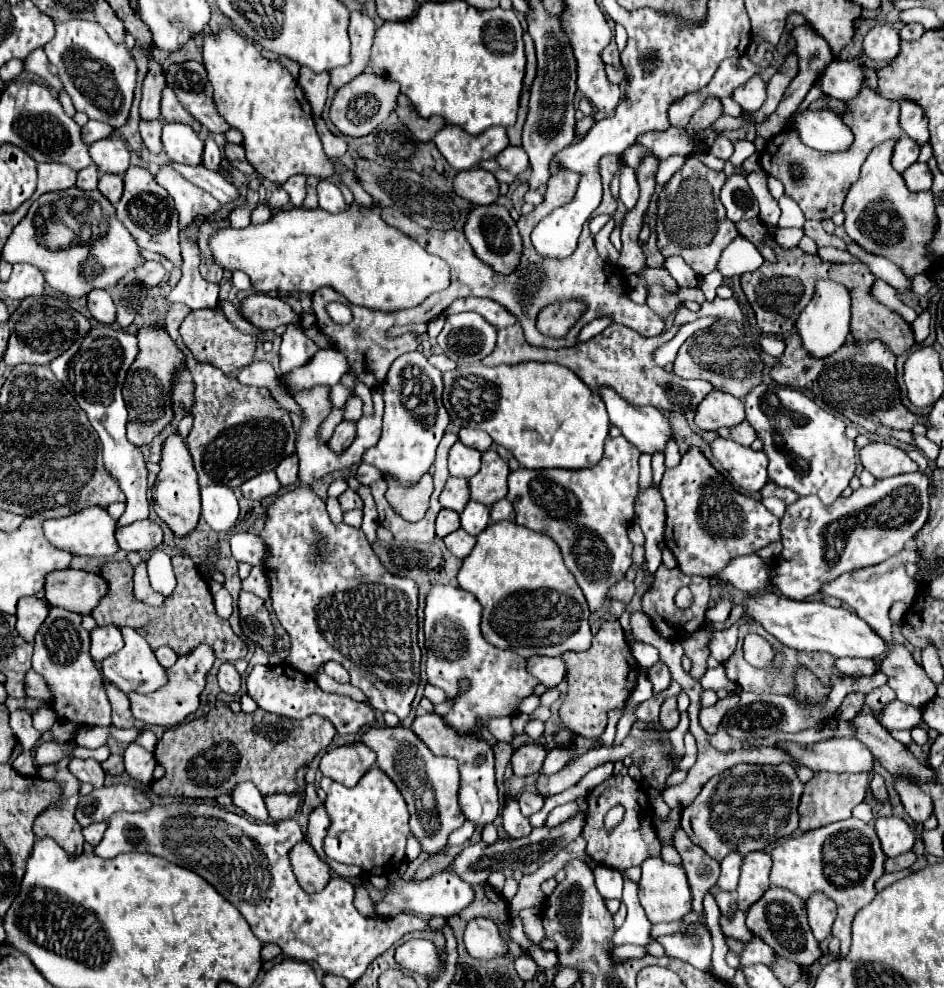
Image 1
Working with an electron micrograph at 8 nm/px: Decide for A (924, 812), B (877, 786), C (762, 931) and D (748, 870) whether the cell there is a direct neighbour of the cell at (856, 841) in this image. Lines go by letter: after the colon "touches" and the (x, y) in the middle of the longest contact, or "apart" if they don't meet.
A: apart
B: apart
C: touches (789, 890)
D: touches (770, 869)

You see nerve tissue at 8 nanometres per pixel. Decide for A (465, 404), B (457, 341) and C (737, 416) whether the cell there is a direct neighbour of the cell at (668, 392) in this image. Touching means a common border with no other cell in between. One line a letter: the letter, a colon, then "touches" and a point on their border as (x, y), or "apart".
A: touches (544, 361)
B: touches (494, 346)
C: touches (703, 399)

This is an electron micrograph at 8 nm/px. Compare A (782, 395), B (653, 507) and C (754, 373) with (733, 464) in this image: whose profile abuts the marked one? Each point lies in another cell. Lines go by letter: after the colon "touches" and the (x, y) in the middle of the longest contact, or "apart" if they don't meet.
A: touches (767, 465)
B: apart
C: apart

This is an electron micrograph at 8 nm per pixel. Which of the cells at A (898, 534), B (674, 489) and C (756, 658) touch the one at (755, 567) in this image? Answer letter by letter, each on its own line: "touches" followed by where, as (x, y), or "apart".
A: touches (770, 574)
B: touches (730, 561)
C: apart

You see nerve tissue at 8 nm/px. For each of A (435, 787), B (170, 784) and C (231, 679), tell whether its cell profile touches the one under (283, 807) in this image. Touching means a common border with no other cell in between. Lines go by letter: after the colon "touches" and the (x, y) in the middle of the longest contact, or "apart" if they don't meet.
A: apart
B: touches (280, 792)
C: apart

